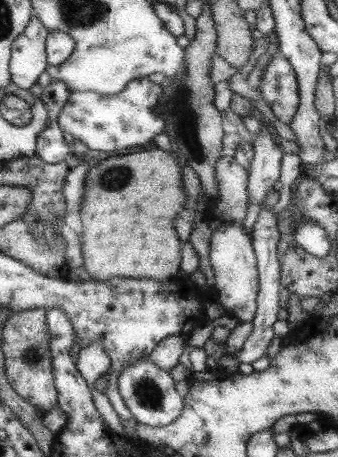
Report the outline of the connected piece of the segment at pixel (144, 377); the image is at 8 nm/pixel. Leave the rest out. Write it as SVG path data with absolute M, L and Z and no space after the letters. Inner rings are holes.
M146 356L127 362L118 377L117 388L124 406L128 408L136 423L158 428L172 423L181 414L183 399L175 390L175 382L170 377L170 372L152 365Z

